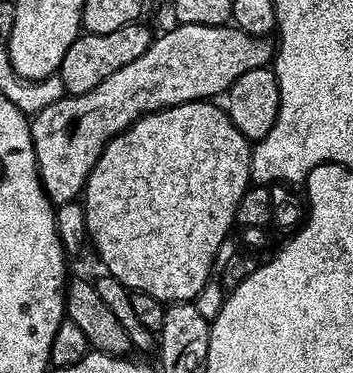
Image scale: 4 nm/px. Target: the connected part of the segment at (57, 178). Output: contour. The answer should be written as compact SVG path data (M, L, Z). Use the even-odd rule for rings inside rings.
M180 25L162 33L151 40L148 51L128 63L128 67L120 67L120 71L108 75L100 87L92 87L87 93L64 95L56 103L44 107L39 113L33 114L30 121L32 147L36 151L38 174L42 186L55 206L77 200L86 188L88 175L104 147L116 135L120 135L132 123L141 117L147 117L158 109L167 109L173 105L183 105L189 101L205 101L218 99L225 94L244 75L244 71L256 71L267 68L276 56L276 45L273 40L264 37L253 37L244 30L228 25Z

